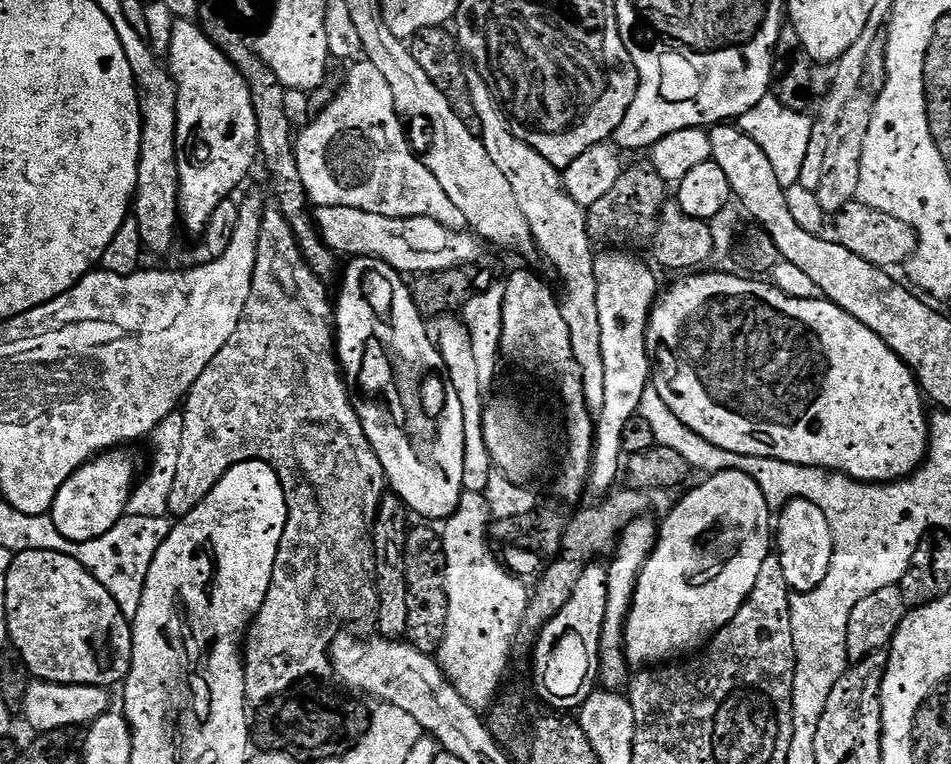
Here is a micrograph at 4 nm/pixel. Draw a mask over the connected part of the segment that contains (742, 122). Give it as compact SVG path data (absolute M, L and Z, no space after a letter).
M769 94L747 114L739 117L738 126L765 152L781 189L785 190L798 184L801 166L813 143L812 120L807 113L789 108L779 97Z

